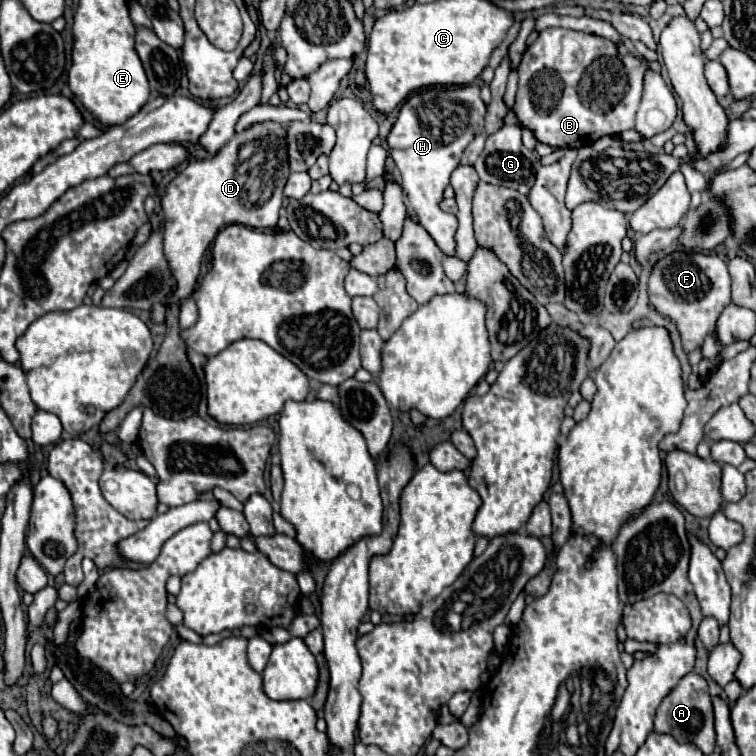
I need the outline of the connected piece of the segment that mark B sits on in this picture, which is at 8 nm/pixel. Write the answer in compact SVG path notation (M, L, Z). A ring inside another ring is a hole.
M547 28L525 50L521 66L517 68L519 88L513 110L541 144L555 148L587 146L601 136L615 136L635 128L645 72L643 62L639 64L633 54L617 50L607 38L565 28ZM565 36L573 36L583 48L583 62L573 72L559 72L555 68Z

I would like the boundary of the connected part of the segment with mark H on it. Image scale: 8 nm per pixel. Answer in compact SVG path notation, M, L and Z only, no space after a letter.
M475 84L451 88L425 88L407 98L387 136L389 154L399 170L399 184L407 194L407 206L419 214L421 226L431 234L435 244L449 256L455 256L457 218L439 208L443 190L451 172L459 166L459 158L475 134L483 134L485 104Z

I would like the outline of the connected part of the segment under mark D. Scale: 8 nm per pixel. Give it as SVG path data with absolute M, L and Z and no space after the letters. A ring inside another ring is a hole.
M259 122L235 134L215 156L193 160L167 186L161 200L165 212L165 256L173 274L177 274L175 300L183 300L179 324L191 328L197 322L197 306L191 298L197 282L203 254L215 240L217 232L229 224L243 224L251 228L273 228L283 204L283 186L291 174L285 126L279 122ZM255 142L255 152L245 162L239 162L239 148Z

